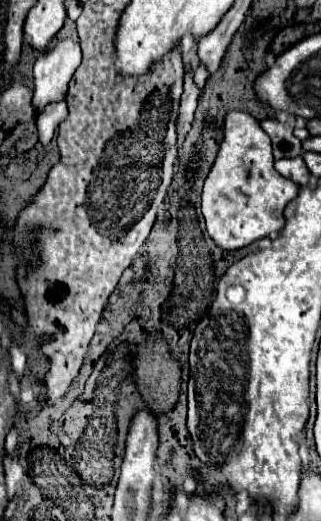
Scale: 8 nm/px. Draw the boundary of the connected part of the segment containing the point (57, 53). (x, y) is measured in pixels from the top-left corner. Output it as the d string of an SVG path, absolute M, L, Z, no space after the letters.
M71 39L57 41L51 51L45 51L35 61L35 113L39 113L47 103L59 101L67 95L67 85L79 65L81 49Z

